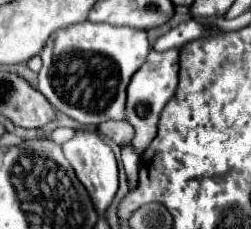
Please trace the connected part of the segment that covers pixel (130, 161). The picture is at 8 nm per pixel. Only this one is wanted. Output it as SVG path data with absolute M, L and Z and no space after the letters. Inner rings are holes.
M123 145L123 167L125 167L125 173L127 173L127 181L131 187L137 185L137 167L139 167L139 157L133 153L133 147L131 145Z

